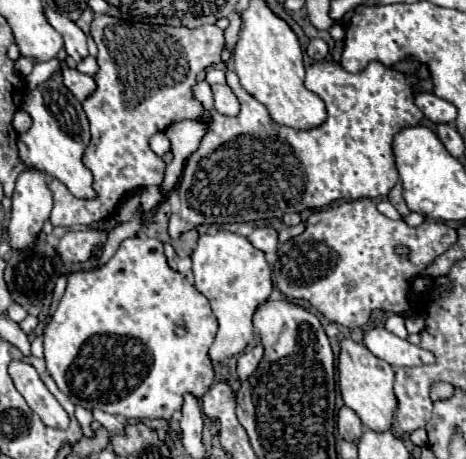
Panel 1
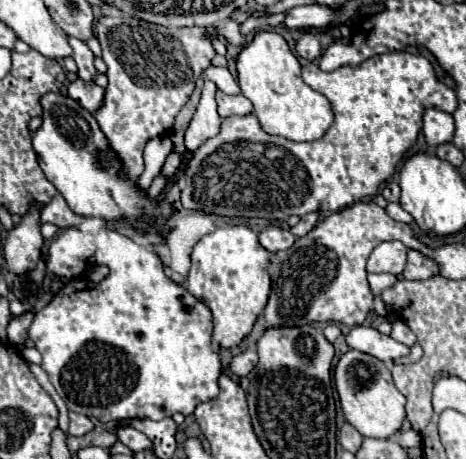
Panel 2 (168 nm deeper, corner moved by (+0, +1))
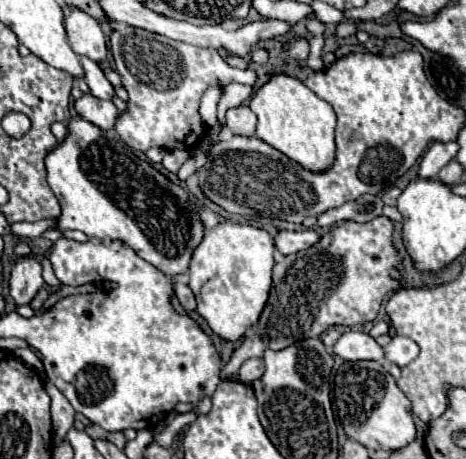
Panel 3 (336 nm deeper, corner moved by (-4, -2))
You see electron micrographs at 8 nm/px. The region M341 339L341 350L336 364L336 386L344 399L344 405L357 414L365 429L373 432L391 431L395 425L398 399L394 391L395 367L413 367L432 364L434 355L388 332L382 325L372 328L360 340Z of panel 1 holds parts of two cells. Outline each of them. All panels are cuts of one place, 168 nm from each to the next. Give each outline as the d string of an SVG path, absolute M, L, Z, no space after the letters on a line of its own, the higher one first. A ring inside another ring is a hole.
M382 325L368 330L364 338L360 338L360 342L372 352L372 355L388 362L393 368L423 366L435 361L429 350L420 348L420 345L415 346L405 338L399 338Z
M341 339L341 350L336 364L336 386L344 399L344 405L357 414L365 429L373 432L391 431L395 425L398 399L394 391L395 373L388 362L376 358L360 340Z

